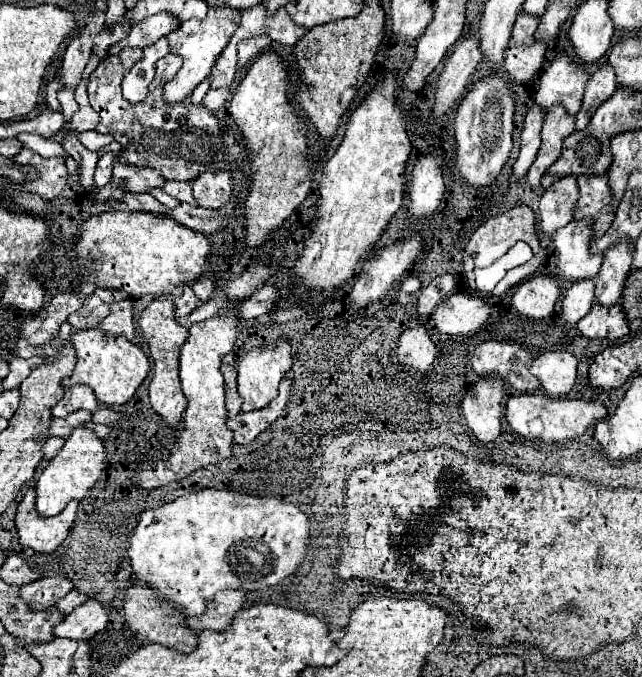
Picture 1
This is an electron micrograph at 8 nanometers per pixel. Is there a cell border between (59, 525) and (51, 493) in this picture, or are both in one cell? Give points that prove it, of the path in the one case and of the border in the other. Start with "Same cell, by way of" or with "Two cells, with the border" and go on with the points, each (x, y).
Two cells, with the border (34, 487), (36, 493), (35, 507), (41, 517), (54, 517), (61, 513), (72, 500), (77, 500), (78, 502)

